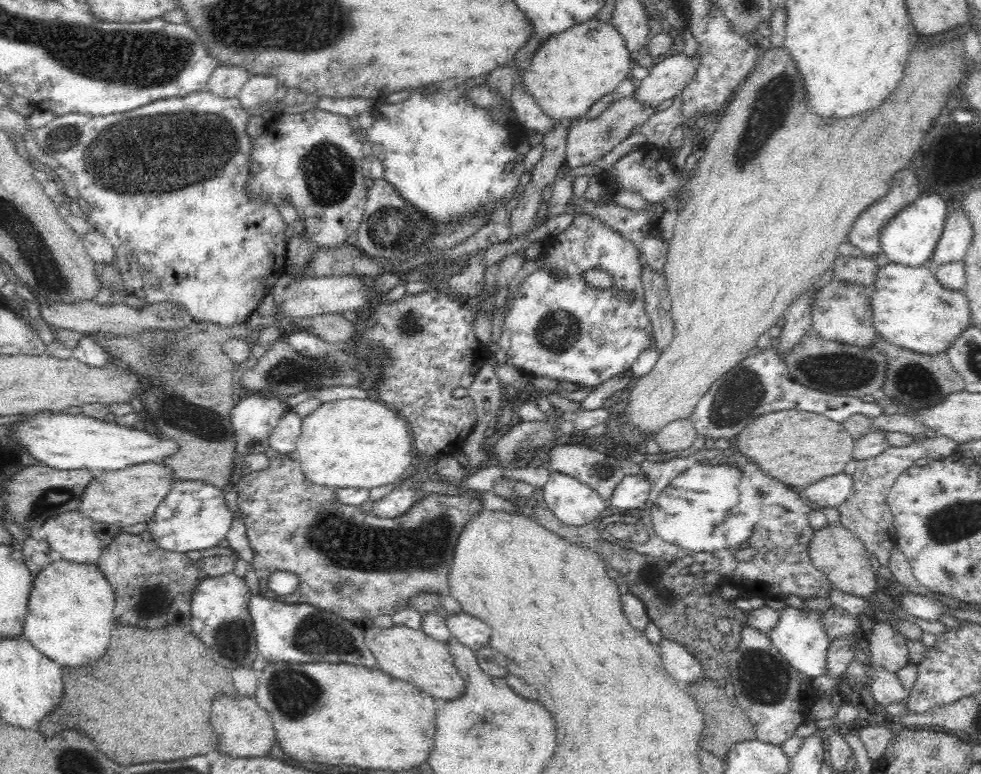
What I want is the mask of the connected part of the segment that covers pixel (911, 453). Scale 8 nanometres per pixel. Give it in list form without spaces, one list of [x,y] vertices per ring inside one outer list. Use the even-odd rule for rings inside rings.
[[[935,436],[919,443],[912,443],[905,447],[888,447],[884,452],[858,461],[851,477],[853,478],[852,494],[840,506],[836,506],[839,523],[850,530],[865,547],[869,555],[874,555],[881,566],[888,567],[892,550],[896,547],[896,528],[893,515],[889,509],[887,498],[890,489],[900,474],[907,468],[914,466],[920,458],[940,460],[954,454],[961,448],[951,438]]]

